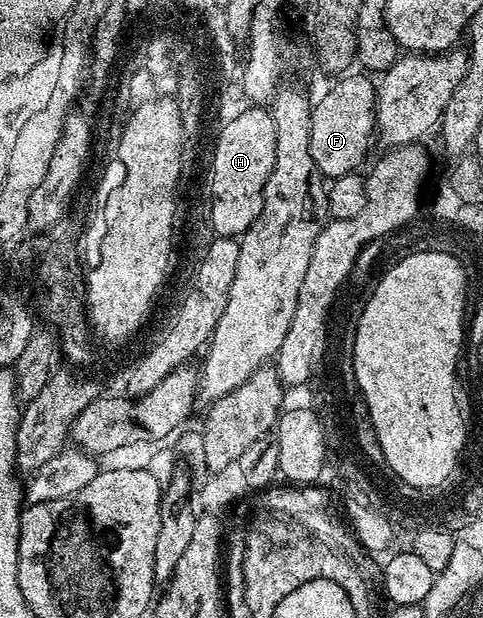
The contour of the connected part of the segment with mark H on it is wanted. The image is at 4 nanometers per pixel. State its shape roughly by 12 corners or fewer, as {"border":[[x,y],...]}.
{"border":[[260,109],[217,149],[218,237],[258,219],[274,165],[274,122]]}

